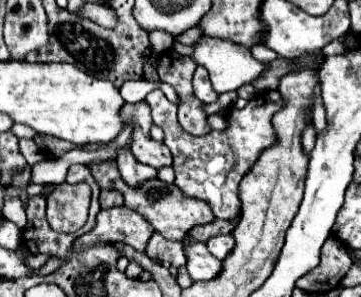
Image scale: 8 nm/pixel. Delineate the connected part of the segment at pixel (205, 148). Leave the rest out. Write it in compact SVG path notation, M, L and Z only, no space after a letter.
M153 89L147 99L151 107L153 123L159 125L165 133L163 143L169 147L173 155L173 171L175 171L175 185L189 197L207 201L217 219L237 219L241 215L241 201L239 201L239 181L251 171L255 161L259 159L261 151L273 147L277 141L277 133L273 129L273 115L283 107L283 99L279 91L267 91L253 97L245 109L237 111L233 107L225 109L225 117L229 119L227 131L213 131L203 137L195 137L183 131L177 121L177 105L171 103L161 89Z

